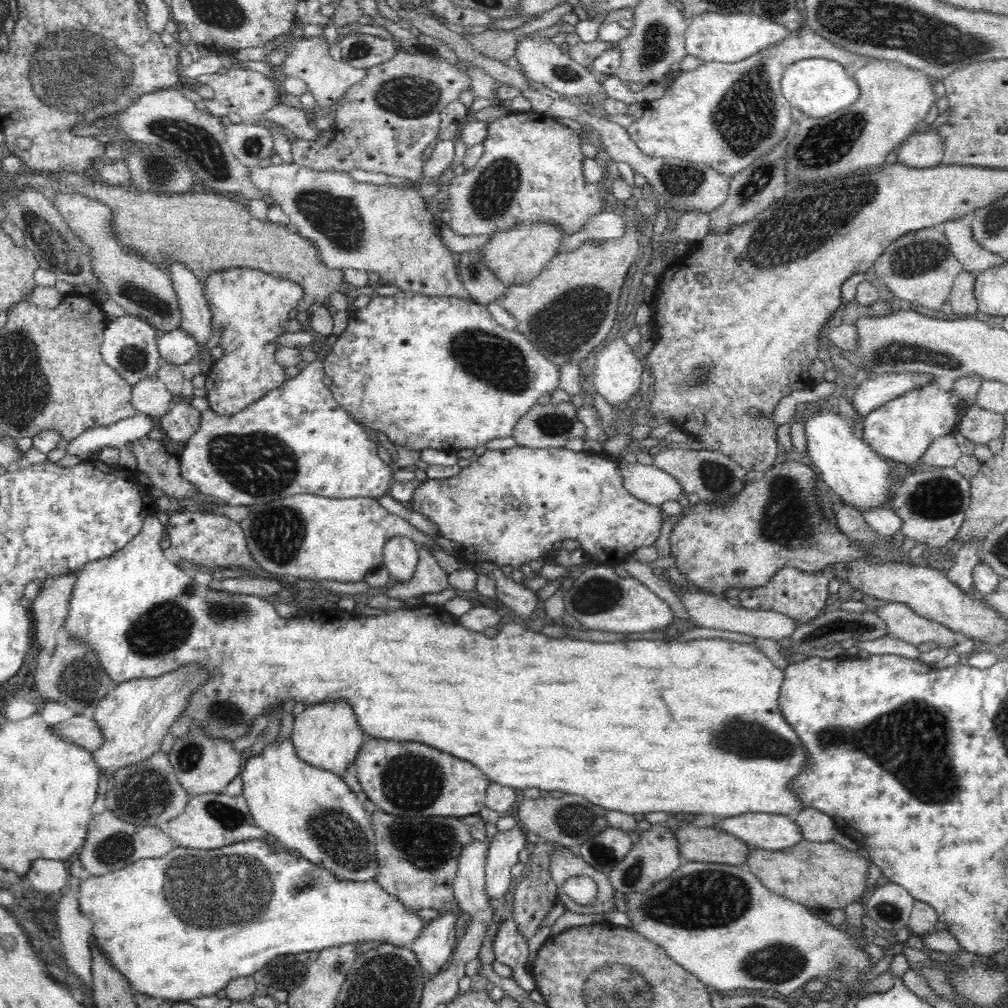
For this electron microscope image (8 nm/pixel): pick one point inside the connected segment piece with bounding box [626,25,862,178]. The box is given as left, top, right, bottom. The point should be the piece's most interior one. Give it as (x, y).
(747, 116)

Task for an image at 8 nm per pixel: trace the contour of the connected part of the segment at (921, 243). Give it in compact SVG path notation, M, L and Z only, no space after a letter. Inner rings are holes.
M932 226L930 228L923 228L922 230L916 230L904 236L900 236L898 240L894 240L883 254L876 259L873 264L874 276L880 279L888 288L890 292L894 294L894 297L900 298L900 300L906 300L910 302L911 307L917 309L928 310L941 310L942 305L945 302L950 301L951 290L955 279L963 272L964 267L962 263L954 256L954 253L950 250L950 245L946 235L940 226Z

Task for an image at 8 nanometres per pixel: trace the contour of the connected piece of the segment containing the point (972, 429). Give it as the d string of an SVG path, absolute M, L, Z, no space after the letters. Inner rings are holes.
M976 404L967 409L956 430L975 444L987 445L994 437L1002 437L1006 426L1003 414L984 410Z

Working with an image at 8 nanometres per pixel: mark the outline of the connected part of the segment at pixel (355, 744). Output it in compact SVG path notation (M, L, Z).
M330 700L330 702L318 702L304 709L295 717L291 741L300 761L323 768L341 776L349 763L357 760L358 752L366 740L366 735L361 731L352 707L342 700Z

